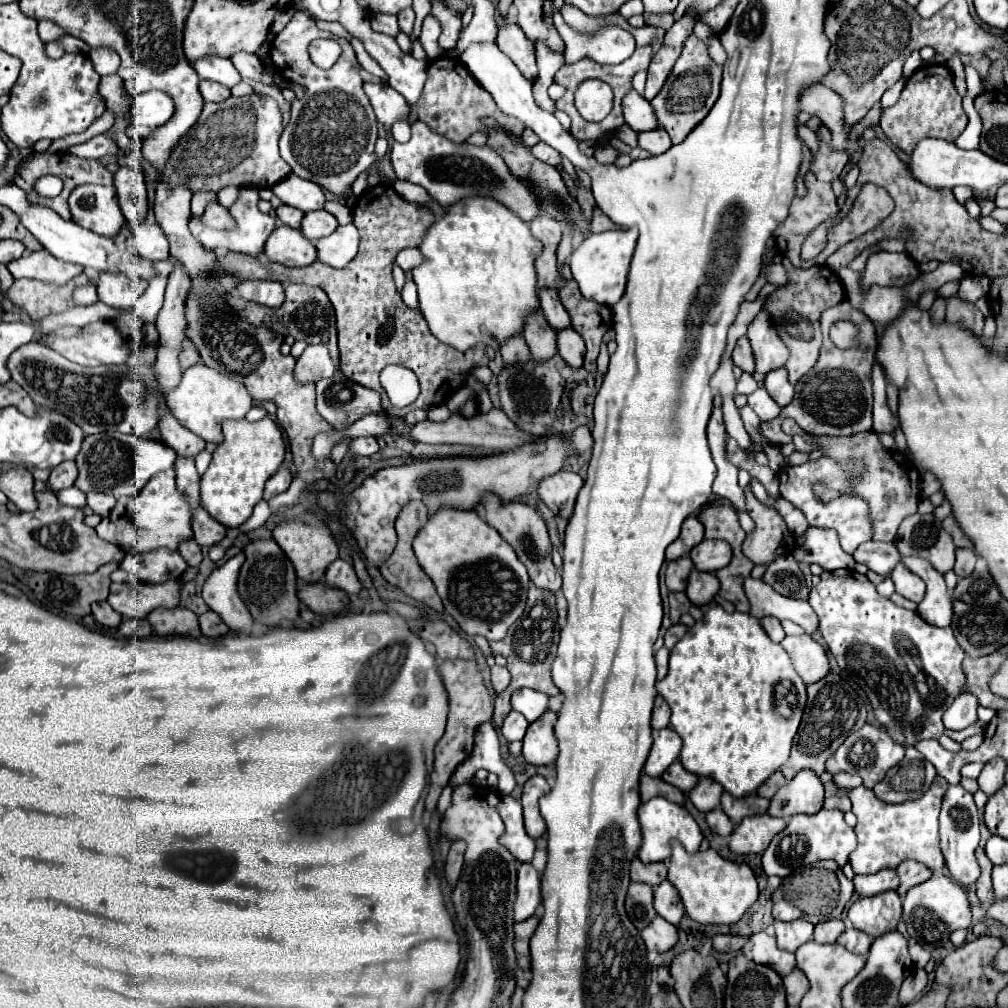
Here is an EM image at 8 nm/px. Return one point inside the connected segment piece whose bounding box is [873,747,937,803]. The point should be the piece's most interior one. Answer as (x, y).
(906, 781)

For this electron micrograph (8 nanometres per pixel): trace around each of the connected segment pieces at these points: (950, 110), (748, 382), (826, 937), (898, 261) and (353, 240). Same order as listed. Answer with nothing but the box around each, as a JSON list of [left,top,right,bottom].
[[881,63,967,155],[735,373,757,395],[815,919,845,943],[863,251,919,285],[315,223,359,267]]

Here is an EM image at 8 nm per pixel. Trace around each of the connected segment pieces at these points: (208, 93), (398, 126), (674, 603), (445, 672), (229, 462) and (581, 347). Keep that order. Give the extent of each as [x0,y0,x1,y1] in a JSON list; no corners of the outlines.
[[199,81,231,103],[391,119,411,141],[669,593,691,623],[425,659,493,813],[201,417,285,527],[557,327,585,367]]

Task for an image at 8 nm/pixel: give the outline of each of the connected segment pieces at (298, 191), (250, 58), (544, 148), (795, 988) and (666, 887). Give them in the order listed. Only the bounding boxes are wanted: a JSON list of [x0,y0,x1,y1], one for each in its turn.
[[273,175,325,213],[231,53,273,85],[531,141,561,167],[783,969,809,1005],[655,881,685,925]]

